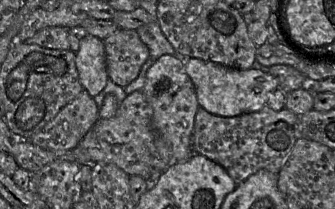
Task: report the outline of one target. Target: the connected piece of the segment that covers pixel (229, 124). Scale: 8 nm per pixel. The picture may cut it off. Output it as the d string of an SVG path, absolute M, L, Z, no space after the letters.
M199 106L195 115L192 135L193 152L201 154L219 164L237 185L260 170L267 170L278 174L297 140L295 126L298 118L298 115L287 108L275 111L265 106L258 112L241 114L234 117L223 117L211 114Z

